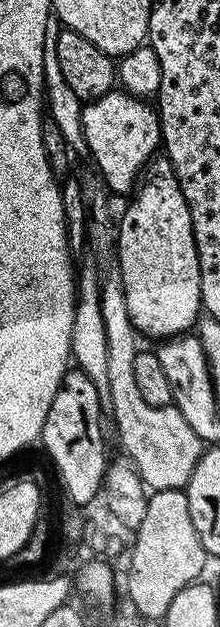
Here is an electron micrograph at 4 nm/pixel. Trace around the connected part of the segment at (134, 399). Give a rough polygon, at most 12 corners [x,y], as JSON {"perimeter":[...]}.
{"perimeter":[[119,270],[100,280],[119,446],[152,491],[187,488],[202,440],[138,393]]}

